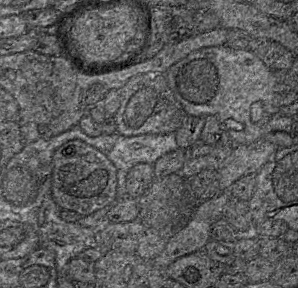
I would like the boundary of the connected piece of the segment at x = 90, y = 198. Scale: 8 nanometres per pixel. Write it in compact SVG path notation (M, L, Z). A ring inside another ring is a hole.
M81 140L59 147L53 156L52 195L61 209L88 216L117 201L117 168L100 150Z

